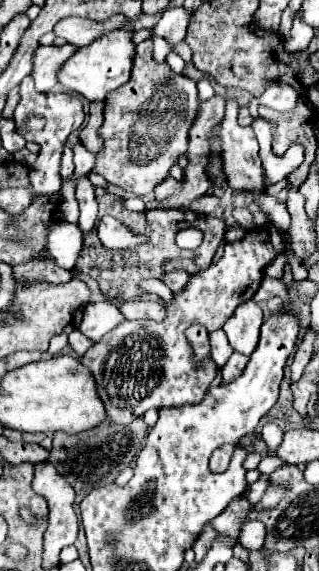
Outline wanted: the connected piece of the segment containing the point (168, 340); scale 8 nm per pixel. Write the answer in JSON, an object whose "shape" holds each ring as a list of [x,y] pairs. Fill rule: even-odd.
{"shape":[[[263,224],[263,226],[247,232],[243,240],[225,244],[225,252],[219,262],[215,262],[207,270],[191,276],[187,286],[181,292],[173,294],[171,302],[163,302],[167,316],[161,322],[147,320],[147,318],[145,320],[123,320],[117,328],[113,328],[99,342],[95,342],[85,352],[83,364],[95,376],[97,392],[105,404],[109,420],[113,420],[117,424],[131,424],[135,418],[143,416],[149,408],[159,410],[159,408],[173,408],[173,406],[183,406],[183,404],[197,404],[199,398],[205,396],[213,378],[217,376],[217,366],[213,360],[207,360],[201,364],[193,362],[193,350],[183,334],[185,328],[191,324],[201,324],[209,332],[223,328],[225,320],[245,300],[245,294],[247,294],[247,300],[253,298],[253,294],[257,292],[257,288],[263,280],[263,268],[281,252],[283,252],[283,236],[273,226]]]}

